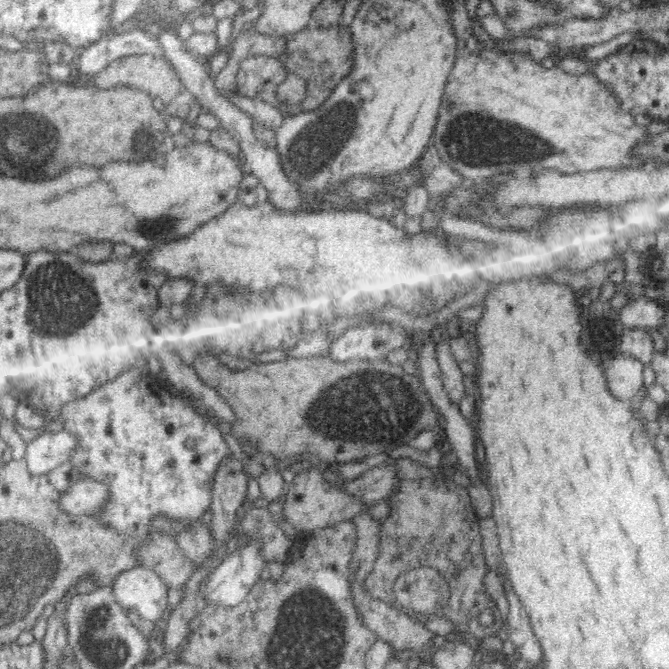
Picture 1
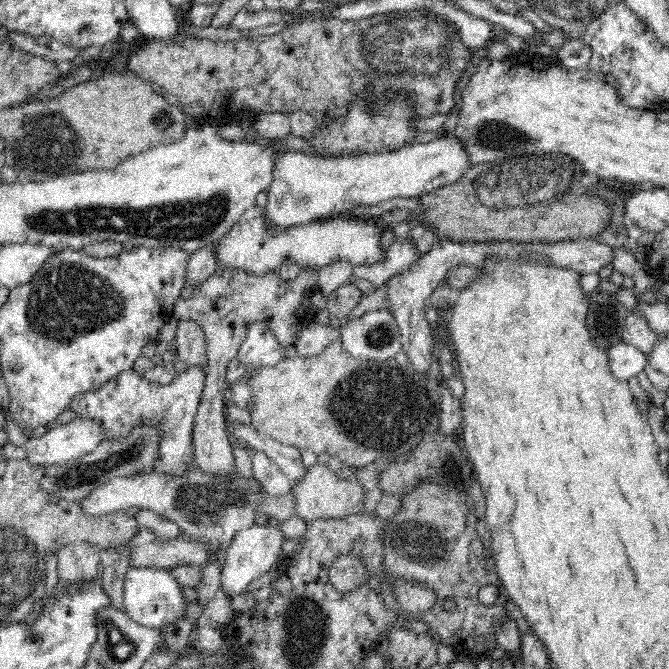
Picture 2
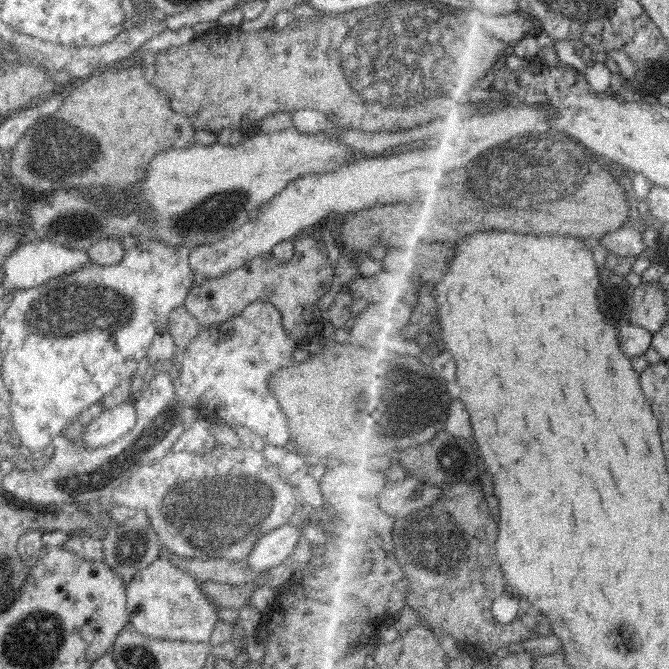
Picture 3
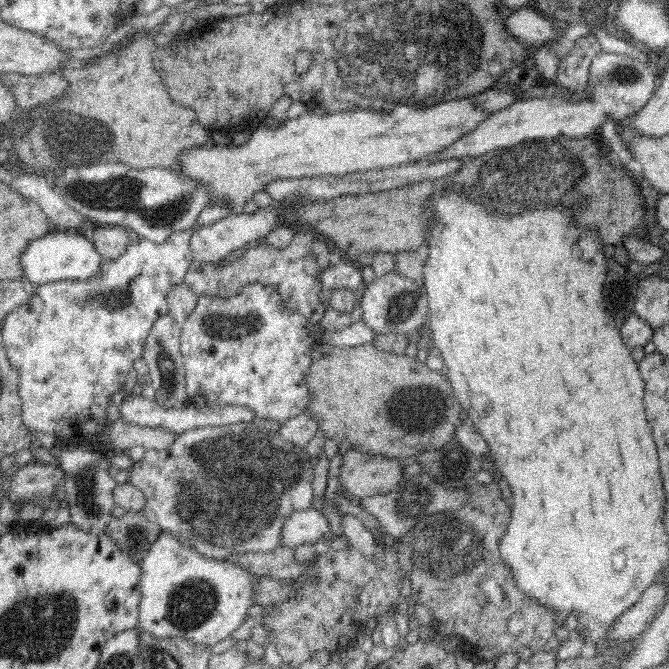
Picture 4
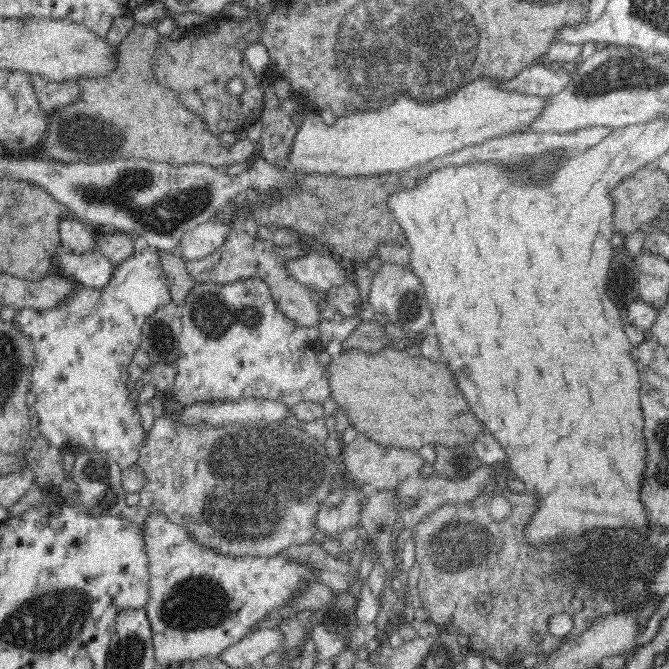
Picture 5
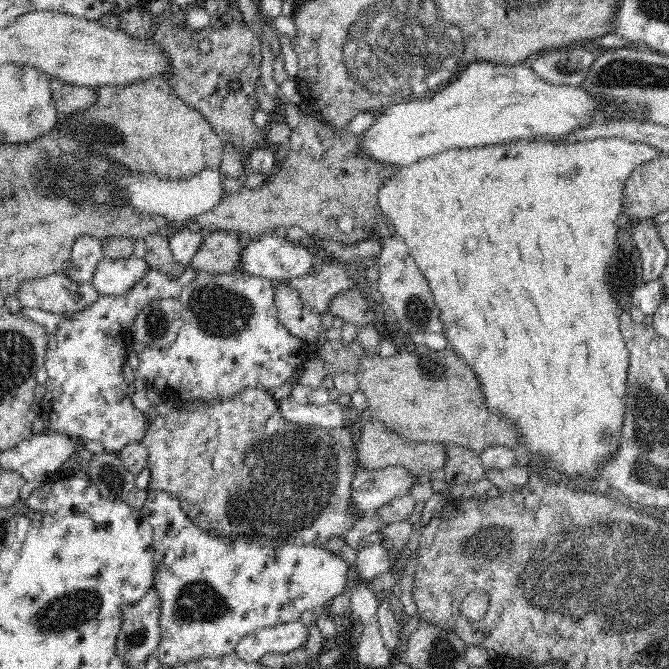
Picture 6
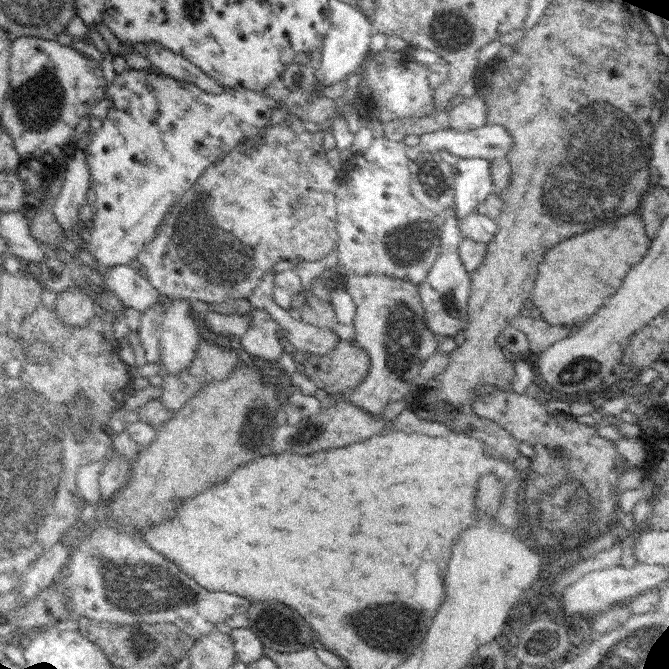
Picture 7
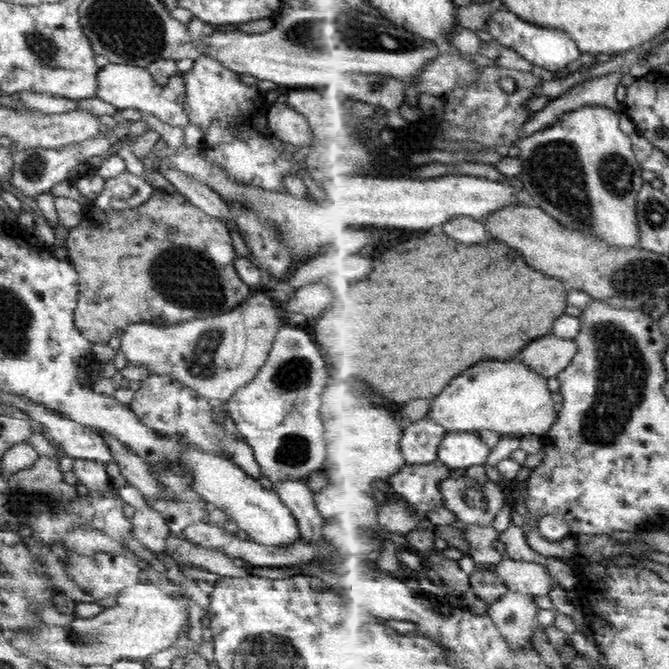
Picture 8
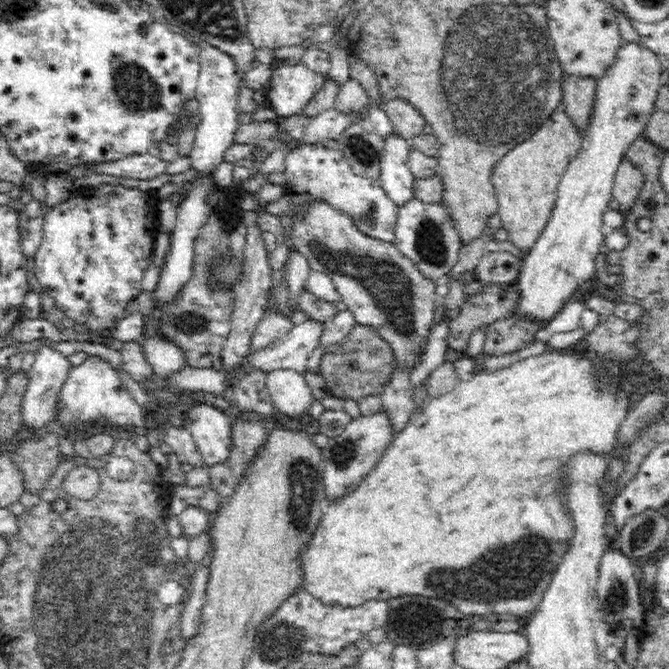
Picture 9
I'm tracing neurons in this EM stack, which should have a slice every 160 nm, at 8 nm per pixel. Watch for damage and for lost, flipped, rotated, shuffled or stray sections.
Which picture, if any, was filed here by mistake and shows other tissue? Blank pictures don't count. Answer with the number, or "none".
8

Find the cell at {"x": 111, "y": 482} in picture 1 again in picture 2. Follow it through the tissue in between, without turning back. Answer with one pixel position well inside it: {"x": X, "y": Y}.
{"x": 128, "y": 400}

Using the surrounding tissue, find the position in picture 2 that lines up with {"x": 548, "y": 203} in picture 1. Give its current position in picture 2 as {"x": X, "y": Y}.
{"x": 555, "y": 201}

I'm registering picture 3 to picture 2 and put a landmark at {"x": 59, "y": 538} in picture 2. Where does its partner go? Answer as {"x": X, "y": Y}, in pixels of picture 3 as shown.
{"x": 58, "y": 544}

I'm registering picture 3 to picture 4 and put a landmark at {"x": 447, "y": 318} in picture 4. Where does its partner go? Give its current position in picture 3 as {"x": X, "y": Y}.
{"x": 448, "y": 312}

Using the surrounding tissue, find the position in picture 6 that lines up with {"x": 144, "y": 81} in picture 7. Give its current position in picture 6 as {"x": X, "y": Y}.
{"x": 184, "y": 613}

